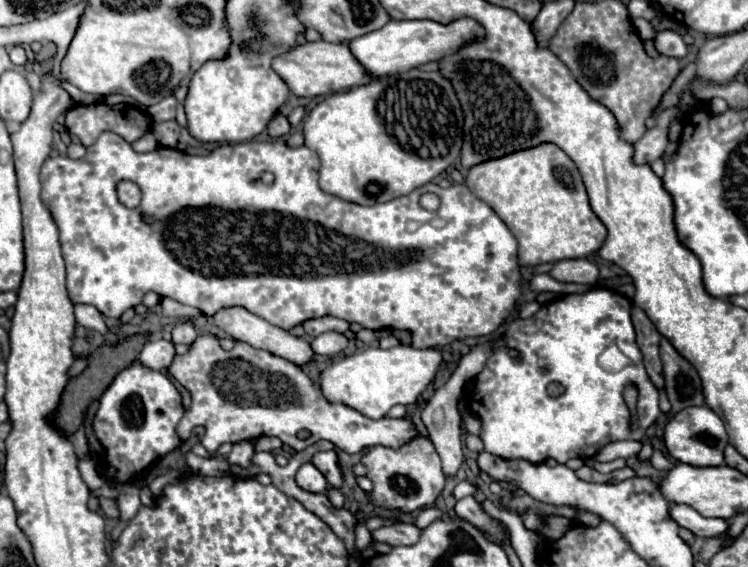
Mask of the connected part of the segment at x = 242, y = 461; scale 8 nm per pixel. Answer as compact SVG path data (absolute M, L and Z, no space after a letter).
M236 444L232 448L230 454L226 454L224 458L230 462L230 464L240 464L240 466L248 466L250 464L250 458L254 454L254 446L252 444Z

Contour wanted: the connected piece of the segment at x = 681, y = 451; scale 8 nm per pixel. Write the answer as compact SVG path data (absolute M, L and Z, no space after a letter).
M692 406L680 410L664 430L664 444L668 454L690 466L720 466L724 464L724 448L728 446L728 434L724 422L718 414L714 414L708 406Z

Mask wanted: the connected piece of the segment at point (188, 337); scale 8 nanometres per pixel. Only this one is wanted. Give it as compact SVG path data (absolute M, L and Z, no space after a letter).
M180 322L172 330L172 342L174 344L192 344L198 338L192 322Z

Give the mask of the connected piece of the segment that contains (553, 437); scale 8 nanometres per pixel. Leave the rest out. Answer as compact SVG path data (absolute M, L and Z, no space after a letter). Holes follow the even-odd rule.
M592 288L584 294L570 294L562 300L544 304L532 318L512 320L502 334L504 344L492 348L482 372L474 378L472 390L466 400L468 410L482 422L478 436L484 442L484 450L504 460L518 458L538 464L554 458L556 462L564 464L570 458L590 460L590 456L614 440L642 440L646 430L660 416L660 408L658 390L648 380L642 364L642 354L636 346L630 310L632 304L622 294ZM510 348L520 352L520 360L510 358ZM550 382L560 382L564 386L564 394L550 398L546 394L546 386ZM628 384L636 384L640 390L636 406L636 428L632 428L632 412L628 410L622 396Z

